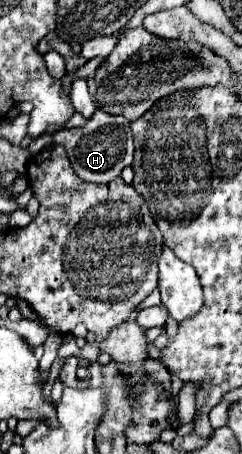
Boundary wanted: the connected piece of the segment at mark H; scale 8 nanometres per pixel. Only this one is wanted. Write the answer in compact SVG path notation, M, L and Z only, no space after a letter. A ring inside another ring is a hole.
M95 110L95 114L79 128L63 128L53 134L53 142L65 146L67 156L73 164L73 170L85 182L107 184L115 180L123 168L133 164L133 134L129 128L129 120L123 116L111 116L103 110Z

